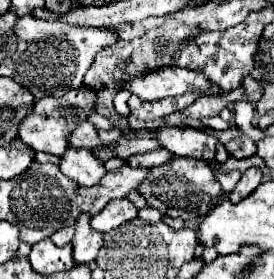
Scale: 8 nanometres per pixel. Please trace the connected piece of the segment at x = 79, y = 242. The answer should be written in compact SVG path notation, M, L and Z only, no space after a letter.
M80 213L76 219L76 235L72 239L76 263L90 263L98 257L102 247L102 235L90 227L90 215Z

